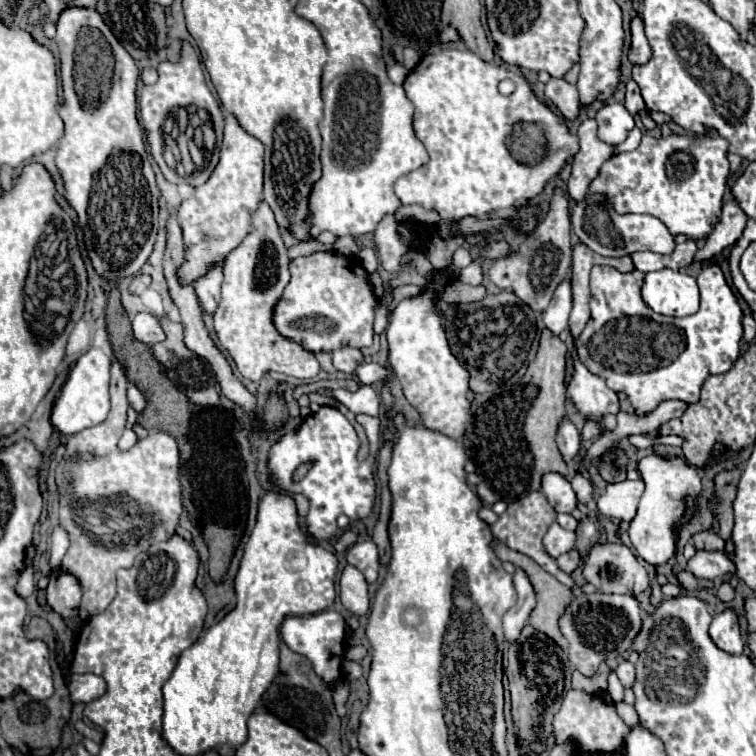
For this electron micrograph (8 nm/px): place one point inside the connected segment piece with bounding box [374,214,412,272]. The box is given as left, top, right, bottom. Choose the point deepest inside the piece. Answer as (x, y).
(391, 248)

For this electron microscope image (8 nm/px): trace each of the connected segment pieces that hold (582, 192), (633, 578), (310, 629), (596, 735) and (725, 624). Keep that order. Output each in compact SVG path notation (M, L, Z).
M584 120L580 124L578 138L580 150L572 160L572 174L566 184L568 196L574 200L582 200L586 196L588 186L598 176L600 166L612 158L612 146L598 138L594 120Z
M622 542L594 544L584 564L584 578L588 584L596 586L596 590L604 594L636 594L638 596L650 588L646 568L636 560L634 552Z
M326 610L326 612L320 612L320 614L312 614L312 616L288 616L282 622L280 634L282 634L282 640L286 642L286 646L290 650L306 656L312 662L316 674L326 684L332 684L334 680L340 678L340 664L342 664L342 648L344 648L346 620L338 612Z
M570 690L562 698L562 708L554 716L554 736L558 742L572 738L580 752L600 752L600 754L614 754L628 736L630 728L620 720L612 704L606 704L596 694L584 694L578 690Z
M726 608L724 612L716 614L710 624L710 638L718 648L730 654L742 654L744 638L740 634L738 614L734 608Z

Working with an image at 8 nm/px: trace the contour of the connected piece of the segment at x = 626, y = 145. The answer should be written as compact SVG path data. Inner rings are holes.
M634 128L634 130L628 134L626 142L622 142L622 144L614 146L614 152L618 154L618 152L622 152L622 150L634 150L634 148L640 144L640 138L642 138L642 132L640 132L640 128Z

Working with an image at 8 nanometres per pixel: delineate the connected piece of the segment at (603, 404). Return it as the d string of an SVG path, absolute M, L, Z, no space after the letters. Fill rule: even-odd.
M574 358L574 376L568 384L568 394L580 412L584 420L592 420L604 430L604 416L608 414L618 414L620 412L620 402L614 390L606 386L606 382L592 372L586 370L586 366Z

